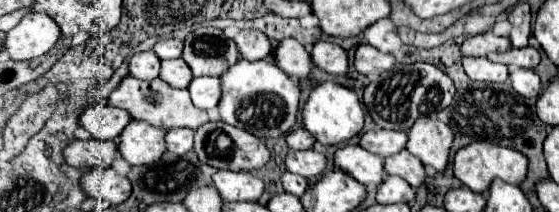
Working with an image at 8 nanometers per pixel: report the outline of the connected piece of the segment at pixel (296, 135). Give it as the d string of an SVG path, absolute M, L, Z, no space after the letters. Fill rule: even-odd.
M299 128L299 130L291 132L291 134L287 134L285 140L287 140L289 148L293 148L293 150L309 150L315 144L315 138L305 128Z

